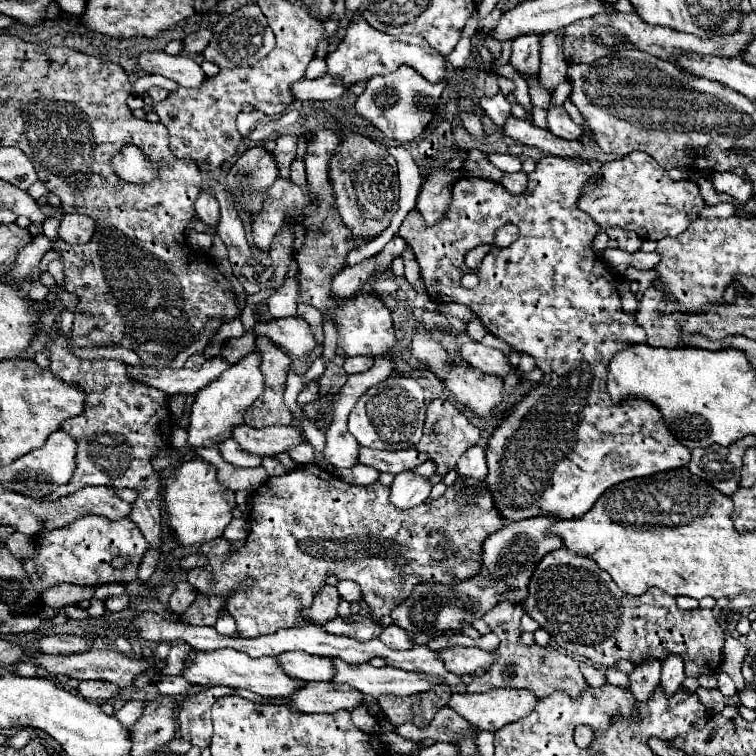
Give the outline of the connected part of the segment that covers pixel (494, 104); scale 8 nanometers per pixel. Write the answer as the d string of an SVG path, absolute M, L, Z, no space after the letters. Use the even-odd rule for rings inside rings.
M501 92L497 96L493 96L493 98L485 98L483 96L479 100L479 106L485 110L487 118L499 128L503 128L507 124L507 118L511 116L511 104Z

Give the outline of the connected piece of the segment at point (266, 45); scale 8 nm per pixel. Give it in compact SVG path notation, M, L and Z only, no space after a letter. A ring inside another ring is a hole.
M257 4L241 6L233 14L223 16L211 30L213 30L213 36L209 40L209 46L201 52L201 56L207 62L217 64L219 68L231 68L233 70L233 68L251 66L257 60L265 58L275 46L275 36L267 24L267 18L263 16L261 8Z

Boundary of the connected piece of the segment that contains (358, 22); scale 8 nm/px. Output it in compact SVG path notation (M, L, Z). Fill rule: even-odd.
M355 18L353 26L347 28L345 40L339 44L339 48L331 54L325 56L327 62L327 72L333 78L339 78L341 84L349 90L353 84L361 80L369 80L377 74L389 74L397 70L401 64L407 64L415 68L421 76L425 76L429 82L439 82L441 78L447 76L445 70L445 58L425 42L421 36L389 36L385 32L373 30L363 18Z

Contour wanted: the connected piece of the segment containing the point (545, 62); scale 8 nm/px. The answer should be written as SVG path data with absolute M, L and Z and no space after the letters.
M555 30L553 34L541 36L541 66L539 66L539 82L549 90L567 80L567 64L563 60L561 38L565 30Z

